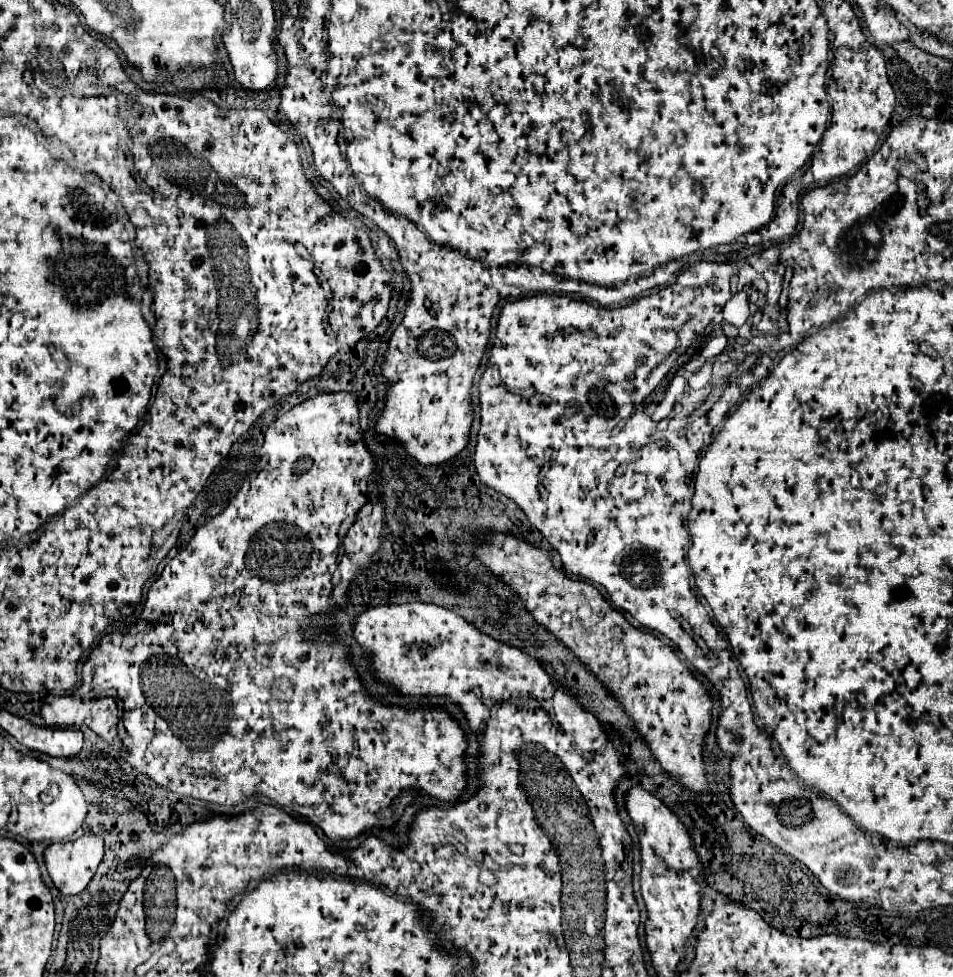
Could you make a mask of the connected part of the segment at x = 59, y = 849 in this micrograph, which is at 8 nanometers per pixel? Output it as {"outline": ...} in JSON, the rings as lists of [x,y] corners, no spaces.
{"outline":[[[83,835],[75,841],[67,843],[53,843],[45,849],[45,863],[47,871],[53,879],[53,885],[63,893],[63,895],[77,895],[87,887],[91,877],[95,875],[97,865],[103,861],[103,839],[97,835]]]}

